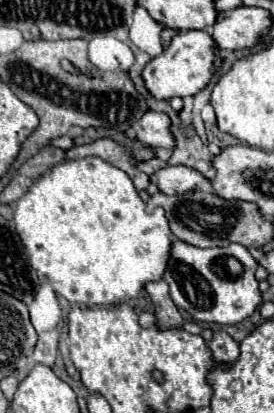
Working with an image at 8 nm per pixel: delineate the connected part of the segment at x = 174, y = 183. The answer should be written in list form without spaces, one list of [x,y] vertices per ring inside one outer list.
[[[166,165],[166,167],[162,167],[150,175],[150,181],[154,185],[158,185],[158,189],[164,195],[178,195],[178,193],[194,191],[196,185],[204,179],[206,177],[202,173],[198,173],[196,169],[184,167],[184,165],[176,165],[176,167]]]

